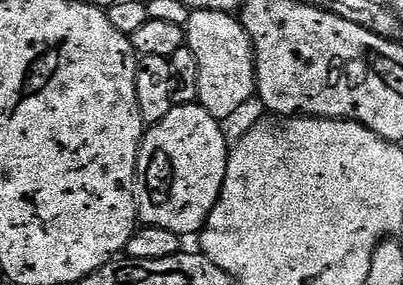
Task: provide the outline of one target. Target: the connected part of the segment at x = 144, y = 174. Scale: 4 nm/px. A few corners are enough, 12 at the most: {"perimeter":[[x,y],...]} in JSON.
{"perimeter":[[175,105],[138,148],[143,226],[201,234],[224,183],[223,122]]}

